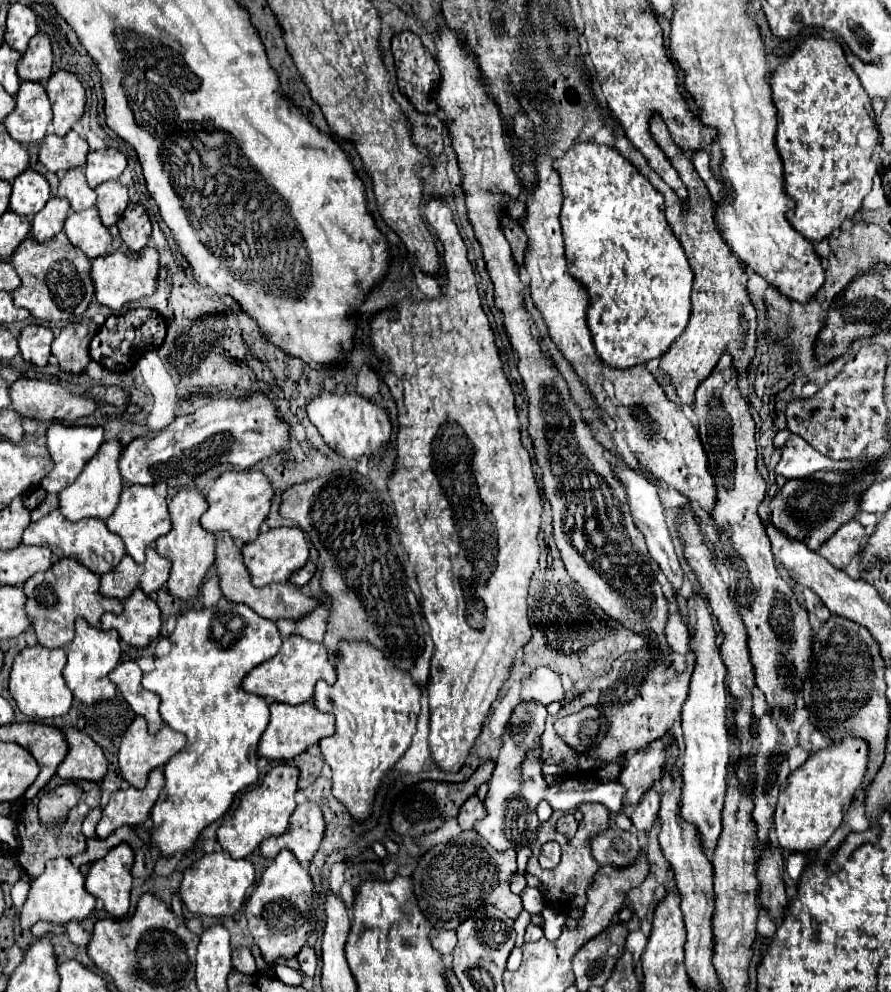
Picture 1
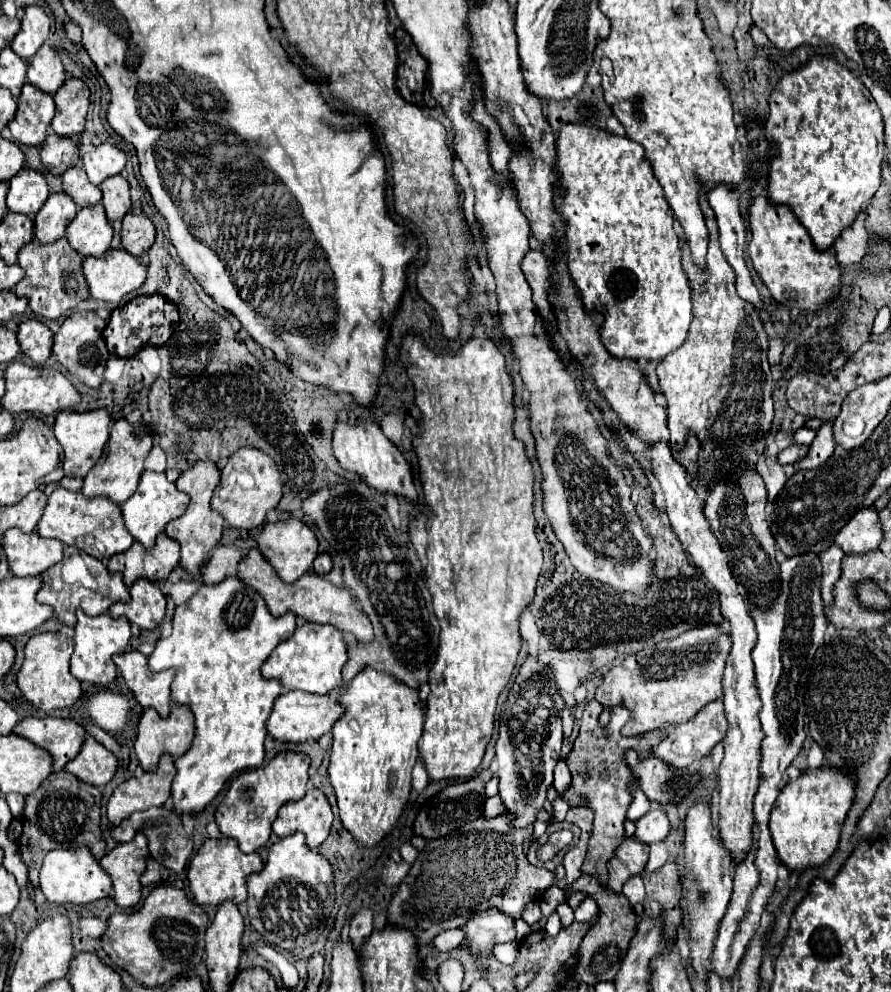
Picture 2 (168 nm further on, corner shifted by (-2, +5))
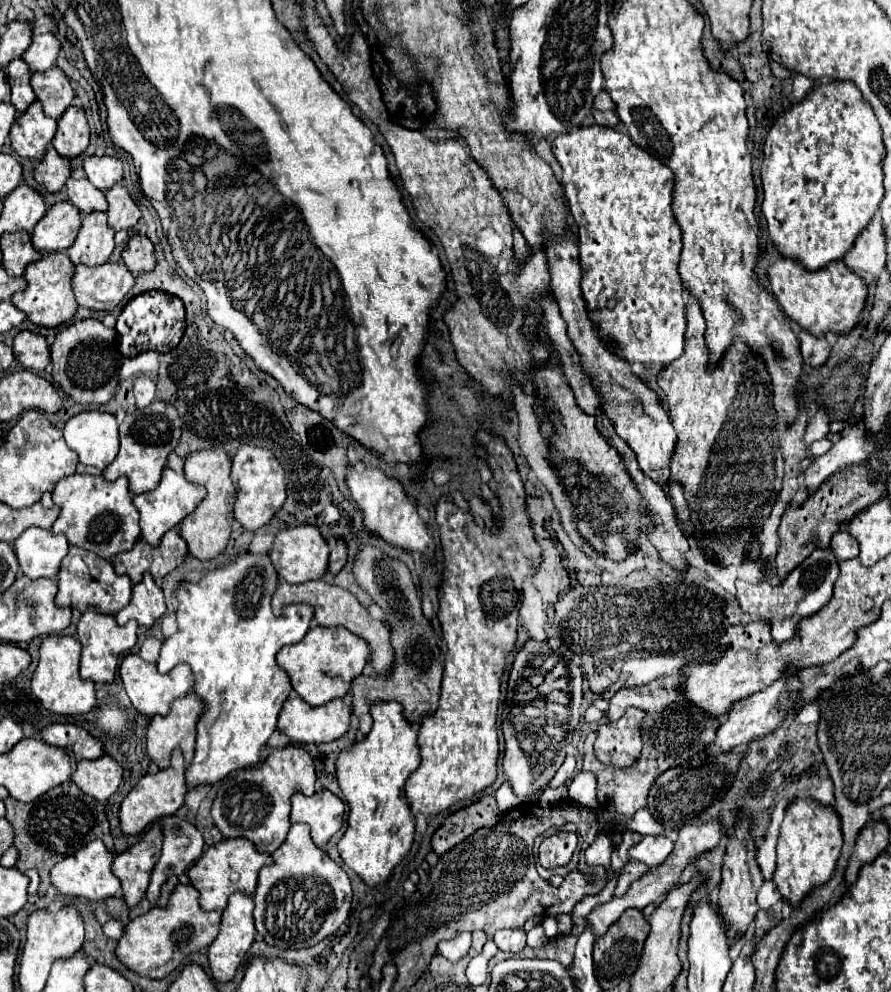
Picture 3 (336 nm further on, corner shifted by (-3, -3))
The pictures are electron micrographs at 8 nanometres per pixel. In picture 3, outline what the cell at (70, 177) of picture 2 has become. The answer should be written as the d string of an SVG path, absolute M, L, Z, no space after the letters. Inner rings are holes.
M67 179L65 187L69 201L81 211L81 215L87 215L91 211L107 211L105 193L93 187L87 179Z

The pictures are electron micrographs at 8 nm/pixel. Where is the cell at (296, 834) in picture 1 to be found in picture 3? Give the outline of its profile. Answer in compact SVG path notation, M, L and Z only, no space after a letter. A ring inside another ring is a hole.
M327 789L317 791L311 797L301 793L291 797L291 823L307 823L317 847L325 847L325 843L343 827L343 811L343 801Z

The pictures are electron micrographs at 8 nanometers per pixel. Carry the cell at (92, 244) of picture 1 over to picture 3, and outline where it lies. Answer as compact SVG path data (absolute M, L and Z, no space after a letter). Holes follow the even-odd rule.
M93 211L83 217L83 227L75 239L75 243L67 249L67 255L75 265L97 267L109 261L113 253L115 231L107 225L107 215Z

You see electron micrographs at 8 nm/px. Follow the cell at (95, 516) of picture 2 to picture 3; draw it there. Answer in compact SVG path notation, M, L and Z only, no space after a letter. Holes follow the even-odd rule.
M71 475L59 481L53 489L53 503L61 509L51 531L67 535L67 541L75 547L83 547L101 559L113 561L117 553L129 551L139 539L139 513L135 513L131 501L133 495L127 489L127 477L119 477L109 483L103 477Z

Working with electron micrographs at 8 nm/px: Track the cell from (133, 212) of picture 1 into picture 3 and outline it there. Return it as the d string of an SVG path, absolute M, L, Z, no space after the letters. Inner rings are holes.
M135 233L129 239L127 247L123 249L121 257L133 275L151 271L155 267L155 249L153 249L153 243L149 241L149 237L145 237L145 235Z

